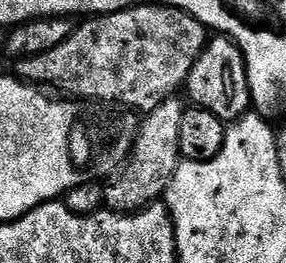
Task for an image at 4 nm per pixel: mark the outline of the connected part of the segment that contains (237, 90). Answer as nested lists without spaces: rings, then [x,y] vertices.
[[[218,34],[207,39],[206,48],[192,66],[190,77],[186,79],[184,88],[185,91],[190,91],[190,96],[194,99],[191,101],[197,107],[216,114],[216,118],[220,118],[223,122],[240,120],[252,108],[246,59],[242,57],[238,45],[228,36]]]

